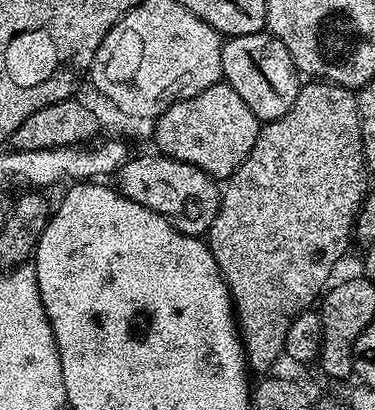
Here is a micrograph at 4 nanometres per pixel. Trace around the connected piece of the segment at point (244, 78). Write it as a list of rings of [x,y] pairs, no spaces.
[[[270,33],[231,36],[222,49],[222,69],[223,82],[250,105],[261,121],[271,121],[290,113],[290,105],[294,105],[302,86],[301,76],[292,64],[286,45]]]

